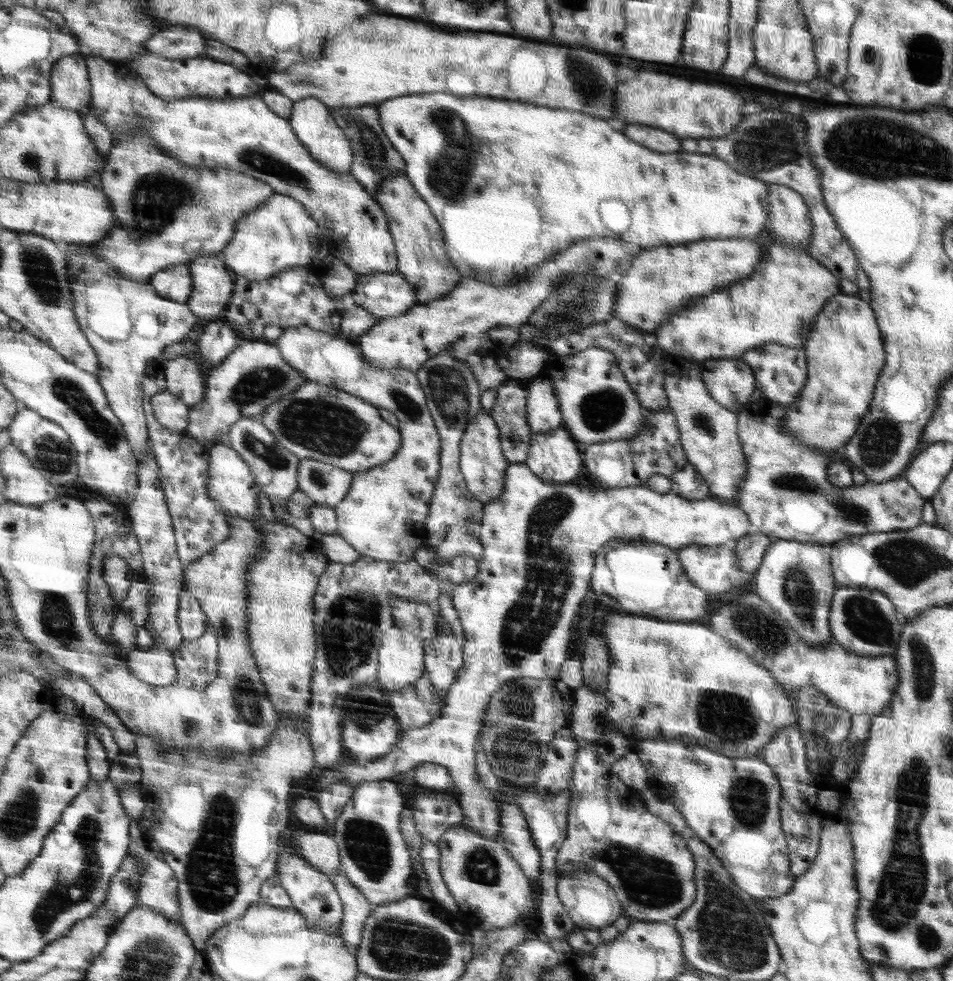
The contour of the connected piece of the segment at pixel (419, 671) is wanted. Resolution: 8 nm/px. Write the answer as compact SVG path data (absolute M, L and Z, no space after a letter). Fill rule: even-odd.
M398 624L384 634L378 659L378 687L384 692L410 687L426 674L426 645L423 639Z

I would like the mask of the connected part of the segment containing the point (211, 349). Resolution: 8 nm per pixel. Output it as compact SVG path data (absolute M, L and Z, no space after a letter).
M212 322L210 326L203 326L200 339L200 353L213 366L224 364L241 343L238 332L224 322Z

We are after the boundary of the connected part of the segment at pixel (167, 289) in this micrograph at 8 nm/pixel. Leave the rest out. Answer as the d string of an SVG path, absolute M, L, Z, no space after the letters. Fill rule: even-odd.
M189 263L164 269L151 283L164 298L174 302L188 304L194 295L194 275Z

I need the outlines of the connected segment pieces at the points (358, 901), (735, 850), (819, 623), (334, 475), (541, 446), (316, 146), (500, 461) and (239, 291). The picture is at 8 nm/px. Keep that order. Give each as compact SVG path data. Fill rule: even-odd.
M337 872L332 876L336 884L336 892L343 907L340 934L350 953L356 954L362 937L367 917L372 913L373 906L360 891L344 876Z
M676 739L634 741L632 750L642 760L654 794L670 800L682 812L688 826L711 846L722 866L727 868L731 878L744 892L759 903L788 893L795 884L796 876L790 870L786 836L780 822L782 784L772 767L764 762L764 757L732 758L711 748Z
M776 539L764 562L756 571L755 592L788 622L808 646L826 646L832 641L831 602L838 586L832 574L833 545L818 545L794 540Z
M316 460L300 461L298 470L298 489L318 505L340 505L355 480L352 471Z
M564 426L531 437L531 449L524 464L545 483L558 485L576 480L582 470L582 456Z
M308 97L294 101L289 122L292 129L295 130L296 137L300 138L300 142L310 151L314 159L318 159L322 165L330 167L332 171L338 171L338 173L349 172L356 157L351 142L343 128L332 118L331 109L320 99Z
M483 408L480 409L479 414L471 422L471 425L467 427L467 431L463 435L461 451L462 457L459 462L459 468L462 470L468 491L471 492L473 498L484 504L500 499L504 493L506 468L508 468L509 463L503 456L500 432L491 413L489 414Z
M298 267L278 273L273 277L262 281L246 279L236 275L236 292L232 297L232 306L229 305L228 320L236 326L240 326L240 334L244 334L246 341L260 339L264 328L268 325L278 325L283 329L308 327L314 330L324 331L328 334L339 334L342 325L344 306L342 296L334 298L324 292L320 274L312 267ZM244 304L254 304L258 307L256 320L245 319L242 315Z

